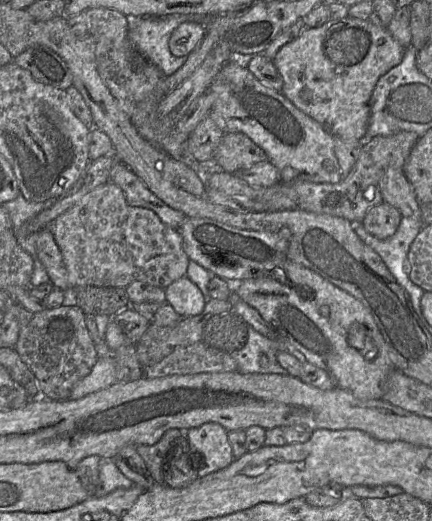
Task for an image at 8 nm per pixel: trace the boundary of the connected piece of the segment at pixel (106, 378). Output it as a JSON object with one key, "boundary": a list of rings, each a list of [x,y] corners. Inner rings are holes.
{"boundary":[[[116,356],[99,357],[91,372],[72,389],[69,399],[78,400],[84,396],[106,389],[117,381]]]}

